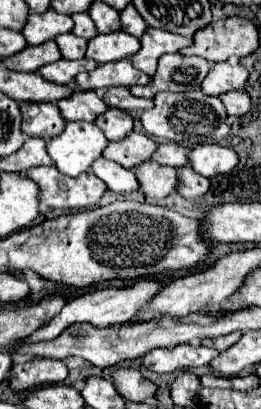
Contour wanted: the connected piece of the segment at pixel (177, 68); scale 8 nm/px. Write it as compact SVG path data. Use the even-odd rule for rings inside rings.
M166 53L158 61L156 75L148 85L130 87L136 97L154 97L158 91L198 91L210 63L202 57L184 57L180 53Z

